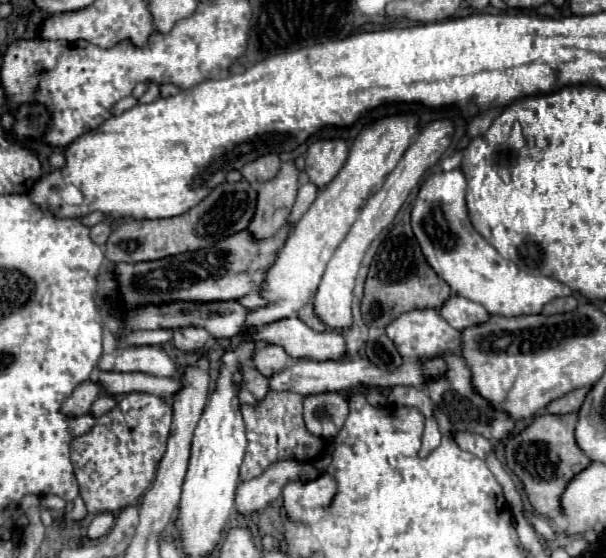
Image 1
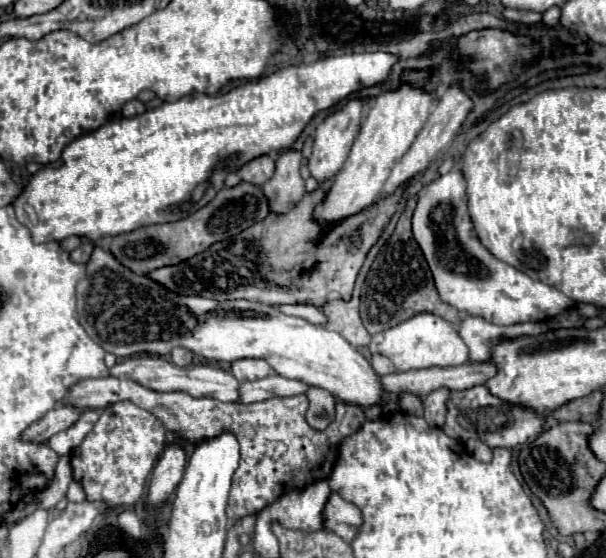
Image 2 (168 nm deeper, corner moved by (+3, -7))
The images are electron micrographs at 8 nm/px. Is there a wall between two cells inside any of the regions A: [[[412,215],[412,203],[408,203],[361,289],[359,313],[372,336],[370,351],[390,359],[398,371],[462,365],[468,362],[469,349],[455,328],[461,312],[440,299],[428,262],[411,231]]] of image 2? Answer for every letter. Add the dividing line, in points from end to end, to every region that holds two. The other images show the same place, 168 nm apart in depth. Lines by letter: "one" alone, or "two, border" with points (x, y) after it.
A: two, border (454, 324), (437, 314), (418, 312), (372, 336)

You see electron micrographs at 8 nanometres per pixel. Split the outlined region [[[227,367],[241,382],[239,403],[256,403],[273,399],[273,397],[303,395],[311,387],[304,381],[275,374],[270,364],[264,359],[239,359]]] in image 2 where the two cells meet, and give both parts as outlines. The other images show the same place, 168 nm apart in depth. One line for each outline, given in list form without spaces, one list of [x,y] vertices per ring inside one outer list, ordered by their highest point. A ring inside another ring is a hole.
[[[239,359],[239,361],[233,361],[227,367],[232,372],[232,375],[241,383],[262,379],[275,374],[270,364],[264,359]]]
[[[281,375],[246,381],[239,387],[239,403],[256,403],[273,397],[291,397],[306,394],[310,385],[297,379],[288,379]]]

